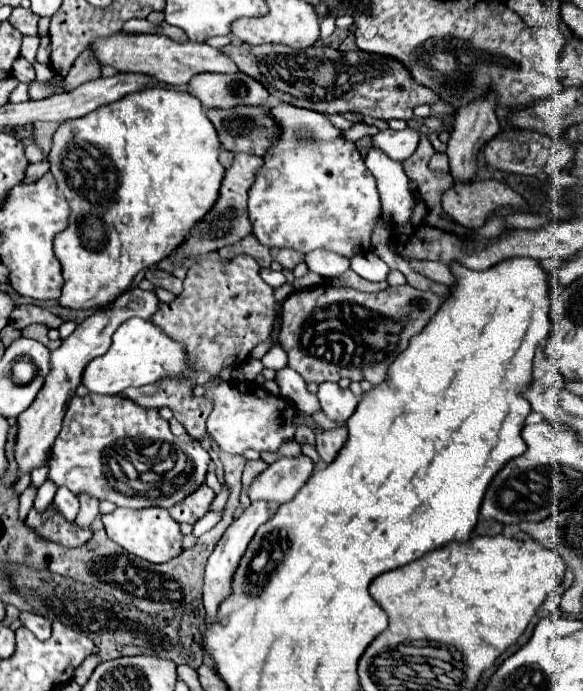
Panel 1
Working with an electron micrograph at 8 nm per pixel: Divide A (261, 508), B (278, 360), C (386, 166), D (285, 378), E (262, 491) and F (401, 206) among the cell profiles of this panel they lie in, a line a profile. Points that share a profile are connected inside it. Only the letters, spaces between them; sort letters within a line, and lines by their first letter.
A
B
C F
D
E

